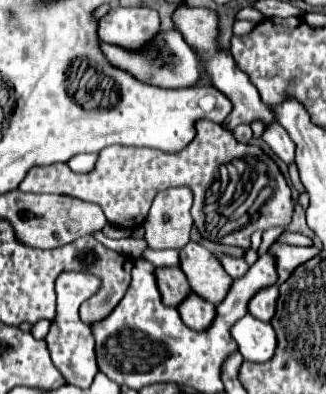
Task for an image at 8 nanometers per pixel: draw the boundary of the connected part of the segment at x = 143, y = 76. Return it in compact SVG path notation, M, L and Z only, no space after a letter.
M162 30L138 50L128 50L128 48L116 46L116 44L112 46L102 40L98 40L98 46L112 66L130 72L140 82L154 84L160 88L188 88L188 86L196 86L200 82L196 54L190 50L190 46L186 46L186 42L184 42L182 34L178 34L178 30Z

